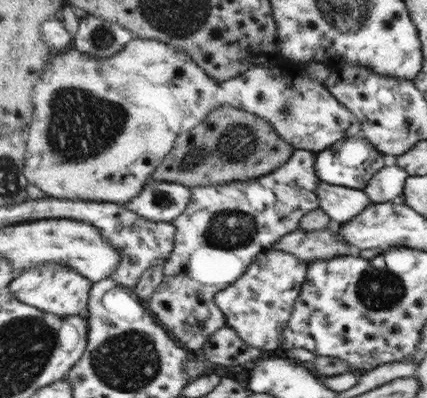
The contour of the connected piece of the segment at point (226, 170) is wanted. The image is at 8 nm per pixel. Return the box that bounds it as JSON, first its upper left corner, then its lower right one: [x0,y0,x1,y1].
[153,105,294,188]

